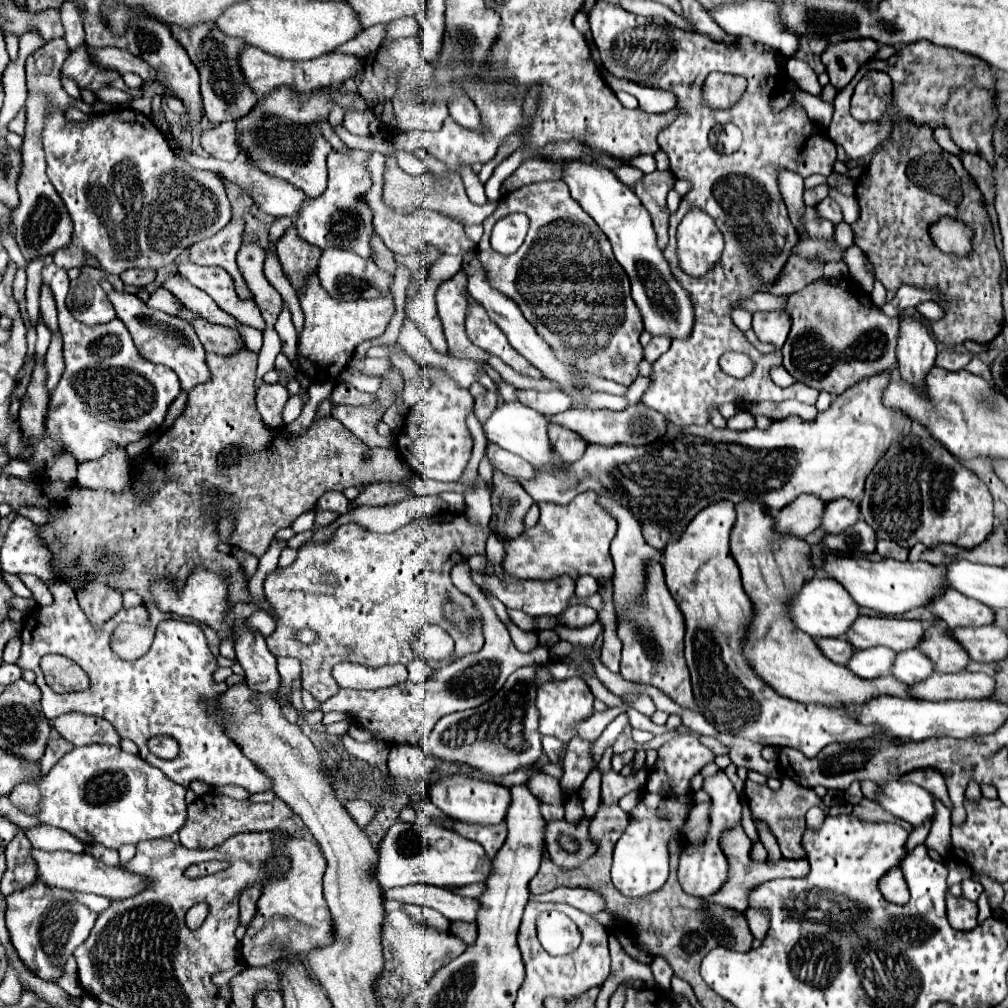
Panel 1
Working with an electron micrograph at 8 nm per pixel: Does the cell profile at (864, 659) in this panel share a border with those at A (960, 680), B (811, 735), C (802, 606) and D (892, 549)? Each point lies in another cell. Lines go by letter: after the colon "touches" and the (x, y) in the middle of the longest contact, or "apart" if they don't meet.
A: apart
B: apart
C: apart
D: apart

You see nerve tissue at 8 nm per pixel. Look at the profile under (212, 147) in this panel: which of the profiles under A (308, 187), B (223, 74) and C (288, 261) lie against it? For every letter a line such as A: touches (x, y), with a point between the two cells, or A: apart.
A: touches (238, 135)
B: touches (223, 122)
C: apart

